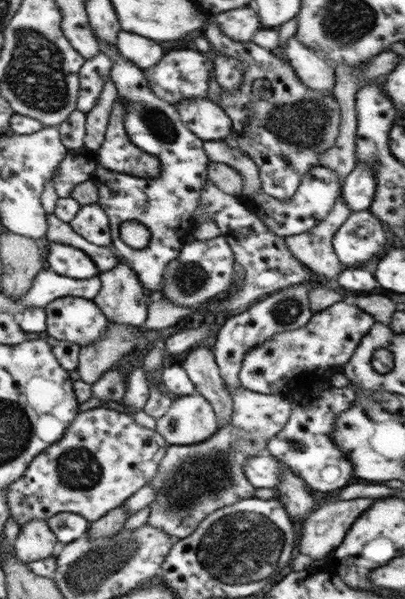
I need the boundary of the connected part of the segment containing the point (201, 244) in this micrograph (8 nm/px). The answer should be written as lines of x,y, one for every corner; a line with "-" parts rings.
216,236
212,239
184,242
179,256
170,261
162,276
162,289
155,296
168,298
174,306
198,308
232,287
234,252
228,238

